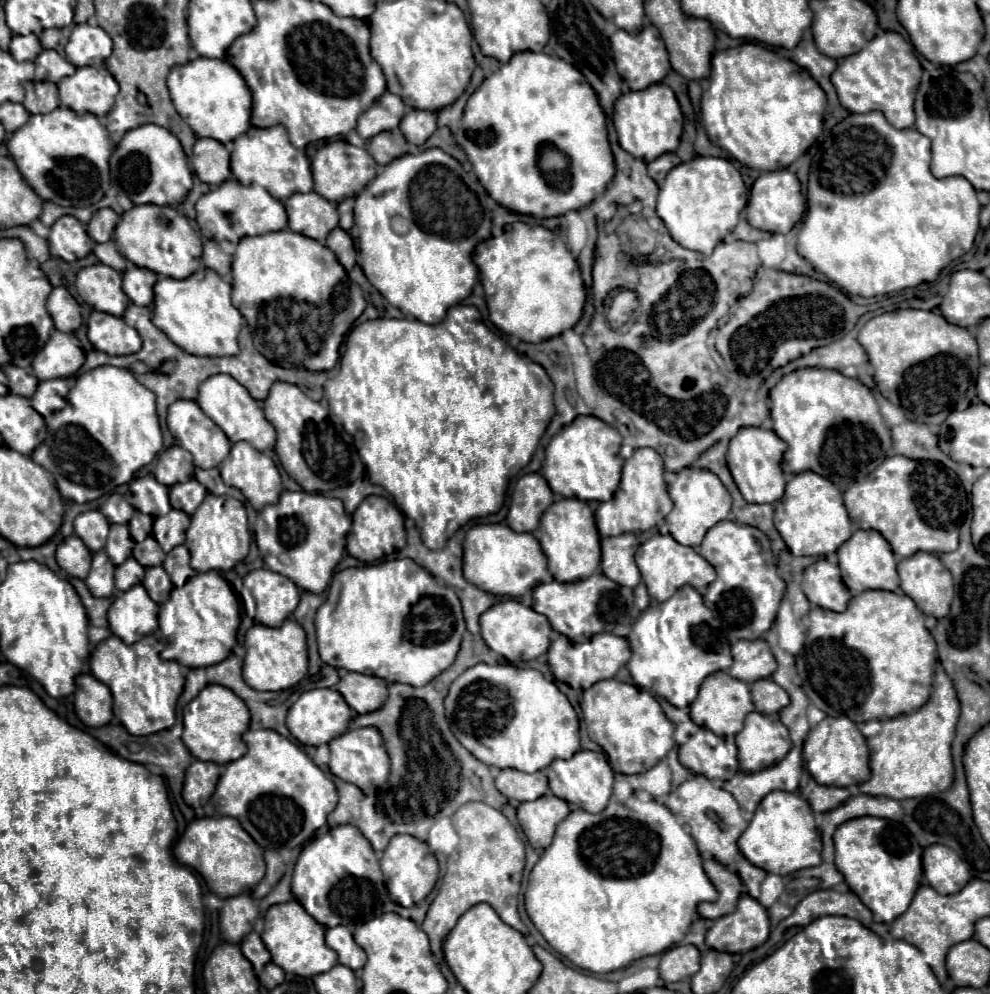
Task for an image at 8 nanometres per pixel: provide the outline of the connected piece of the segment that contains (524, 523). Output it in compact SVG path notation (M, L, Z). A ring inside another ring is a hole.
M537 472L525 474L515 484L511 496L511 508L507 514L507 524L515 532L533 532L539 526L541 514L551 504L553 504L553 492L547 480Z

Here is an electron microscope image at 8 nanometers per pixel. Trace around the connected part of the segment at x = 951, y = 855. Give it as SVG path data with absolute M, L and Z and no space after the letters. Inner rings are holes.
M933 844L925 848L923 870L927 882L939 894L955 894L971 880L969 864L957 852L943 844Z

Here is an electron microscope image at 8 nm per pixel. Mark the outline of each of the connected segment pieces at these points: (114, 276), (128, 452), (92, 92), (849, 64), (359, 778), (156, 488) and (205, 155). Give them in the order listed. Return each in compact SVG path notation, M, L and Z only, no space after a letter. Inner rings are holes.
M105 264L87 266L77 274L77 292L79 296L95 310L121 316L129 304L121 288L121 274Z
M99 366L99 368L93 368L93 370L85 372L85 374L81 374L81 376L77 378L75 386L71 388L71 392L69 392L67 400L69 400L69 404L67 404L61 412L55 412L55 414L49 418L49 422L47 422L47 428L49 428L47 438L45 438L45 440L41 442L41 446L37 446L37 448L35 448L35 452L31 454L31 458L33 458L33 462L35 462L35 464L41 464L41 466L43 466L49 474L53 474L55 484L57 484L59 492L61 492L61 496L63 496L65 500L73 500L73 502L83 504L83 502L89 502L89 500L97 500L97 498L101 498L101 496L105 496L105 494L113 494L117 486L121 486L121 484L129 482L129 480L133 478L133 474L135 474L139 468L143 468L145 464L149 464L149 462L157 456L157 452L163 448L161 428L159 428L157 412L155 412L155 394L153 394L151 390L147 390L143 384L139 384L139 382L135 380L135 376L133 376L127 368L117 368L117 366Z
M91 66L77 68L73 76L67 76L57 86L61 104L79 114L91 112L101 118L115 102L115 94L113 88L107 86L107 78Z
M883 32L869 40L861 52L847 56L833 72L831 82L839 94L841 106L849 112L879 110L895 128L911 128L915 124L913 102L921 72L923 68L915 56L913 44L905 42L897 32Z
M377 728L349 730L349 732L333 738L329 742L329 748L331 748L329 770L335 776L339 776L341 780L359 786L365 792L369 792L371 788L379 788L381 784L385 784L385 780L389 776L389 756L387 756L383 738L381 738L381 734L379 734Z
M141 476L129 482L129 492L125 494L127 502L143 514L163 516L171 510L169 504L169 488L157 484L153 476Z
M199 138L193 148L193 170L201 182L219 186L231 176L229 152L213 138Z

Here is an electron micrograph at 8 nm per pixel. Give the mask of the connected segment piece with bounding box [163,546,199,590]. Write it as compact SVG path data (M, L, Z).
M177 546L173 548L173 552L167 554L165 562L163 562L165 572L169 574L171 582L173 582L173 590L175 588L183 588L183 584L193 578L195 574L199 574L189 566L189 550L187 546Z

